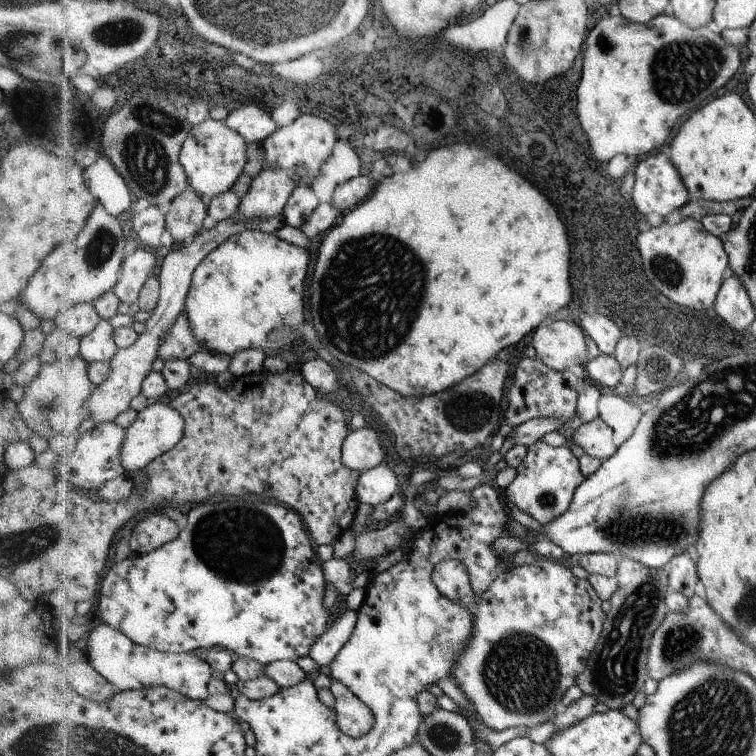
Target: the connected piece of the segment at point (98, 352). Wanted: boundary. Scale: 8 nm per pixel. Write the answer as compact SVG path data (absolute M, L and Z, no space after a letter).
M110 320L102 322L81 340L81 354L88 364L113 362L119 347L115 340L116 328Z

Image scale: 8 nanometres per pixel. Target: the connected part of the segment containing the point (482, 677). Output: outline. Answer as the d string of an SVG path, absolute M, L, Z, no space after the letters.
M536 558L534 564L522 563L512 567L510 570L503 572L495 581L490 582L488 590L482 594L482 596L476 596L471 585L469 584L468 570L466 570L466 564L460 562L460 560L447 559L446 561L440 562L436 570L434 571L434 580L436 586L439 587L440 594L444 594L448 600L464 606L470 610L470 614L477 618L474 621L474 630L472 630L472 640L470 640L470 646L466 648L466 652L462 652L460 656L460 662L456 662L456 668L452 670L449 679L454 680L460 690L466 694L466 698L472 702L474 710L478 712L478 717L486 724L488 728L493 731L500 732L509 728L515 728L518 726L526 726L528 729L542 725L546 723L546 720L552 720L554 718L554 706L562 700L564 692L567 692L579 674L582 674L584 668L586 668L587 660L592 654L592 650L596 646L600 633L602 632L602 624L606 619L606 614L602 610L602 599L599 594L596 594L595 588L591 586L588 580L580 580L572 574L569 565L561 561L553 561L548 558Z

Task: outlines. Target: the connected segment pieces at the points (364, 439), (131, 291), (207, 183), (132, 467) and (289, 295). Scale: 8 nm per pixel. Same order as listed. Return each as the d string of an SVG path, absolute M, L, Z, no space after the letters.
M370 426L354 430L343 446L343 462L350 470L360 473L379 466L386 460L376 431Z
M139 246L138 250L124 262L120 281L114 289L120 300L129 306L139 304L142 290L153 276L154 270L156 270L154 250Z
M208 117L193 128L181 154L181 162L187 170L189 184L210 207L216 196L232 190L242 178L244 166L248 166L248 142L226 120Z
M158 401L155 405L148 407L140 413L136 421L128 427L126 442L124 442L124 454L122 464L129 473L139 473L147 468L152 462L167 454L170 450L180 445L187 430L187 422L184 420L180 410L170 406L171 402Z
M246 230L242 234L236 234L232 236L228 242L222 244L220 248L216 248L210 256L208 256L194 274L194 283L192 284L192 289L190 294L188 294L188 299L186 302L185 311L192 322L192 328L194 328L194 334L196 338L206 346L206 351L218 353L218 354L228 354L228 356L236 356L240 351L248 349L259 349L263 350L264 353L271 353L272 350L280 350L284 346L290 346L294 344L300 334L300 328L304 326L306 322L306 308L309 308L308 300L308 290L306 289L306 280L308 280L308 249L302 246L296 246L296 244L291 244L282 240L277 233L263 232L262 230Z

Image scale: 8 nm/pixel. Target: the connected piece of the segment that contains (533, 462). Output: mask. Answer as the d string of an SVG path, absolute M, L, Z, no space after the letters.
M540 439L527 448L526 457L520 462L516 472L516 478L505 490L506 498L542 526L567 513L574 501L575 491L586 481L578 468L575 452L570 452L566 445L552 448Z

